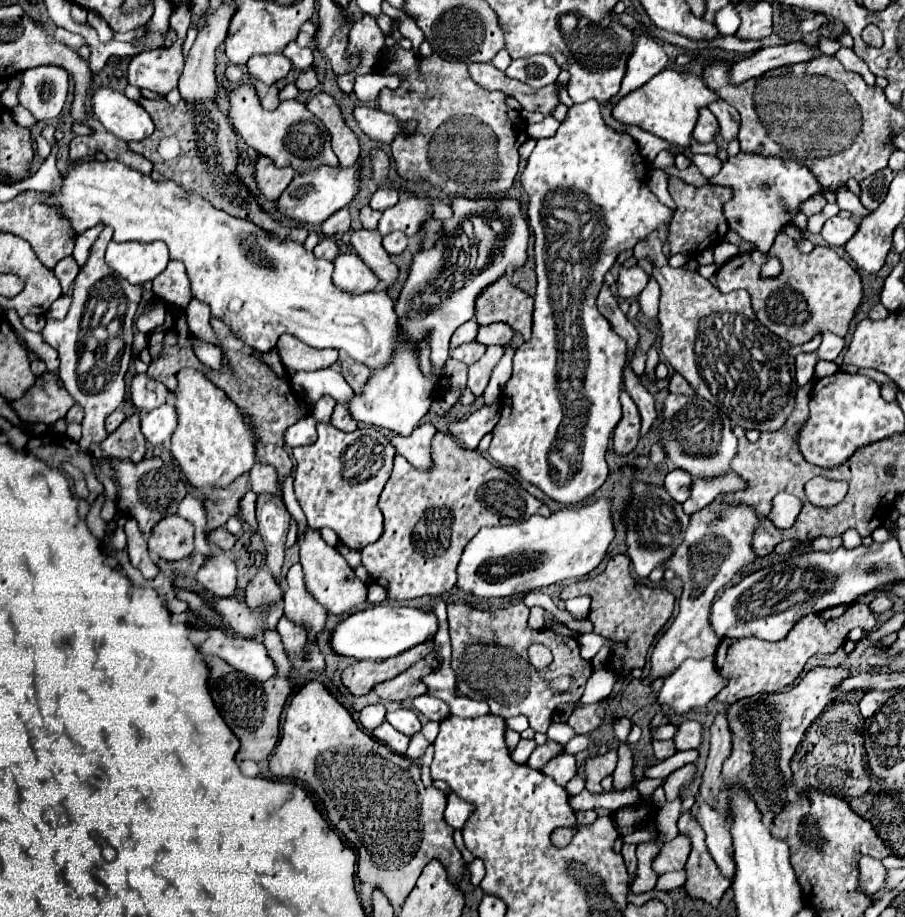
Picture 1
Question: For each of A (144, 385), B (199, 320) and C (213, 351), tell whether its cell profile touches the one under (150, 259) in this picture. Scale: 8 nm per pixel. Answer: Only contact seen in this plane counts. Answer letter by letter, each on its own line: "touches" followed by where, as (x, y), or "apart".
A: apart
B: apart
C: apart

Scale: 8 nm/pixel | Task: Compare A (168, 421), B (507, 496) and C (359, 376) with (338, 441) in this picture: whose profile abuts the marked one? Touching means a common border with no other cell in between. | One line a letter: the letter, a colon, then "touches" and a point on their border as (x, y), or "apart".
A: apart
B: touches (379, 506)
C: apart

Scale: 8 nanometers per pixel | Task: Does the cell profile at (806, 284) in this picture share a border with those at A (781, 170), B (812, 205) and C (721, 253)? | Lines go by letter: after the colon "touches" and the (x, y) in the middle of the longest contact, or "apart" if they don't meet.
A: touches (770, 247)
B: apart
C: touches (729, 260)

